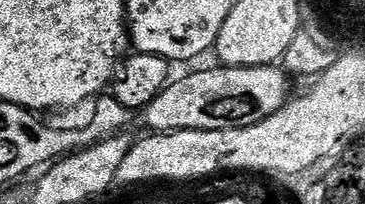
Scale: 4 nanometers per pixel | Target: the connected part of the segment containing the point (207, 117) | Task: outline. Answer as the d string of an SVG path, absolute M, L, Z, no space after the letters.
M213 66L207 71L194 71L183 79L175 78L144 108L140 116L151 132L240 129L272 117L291 98L290 79L281 66Z

